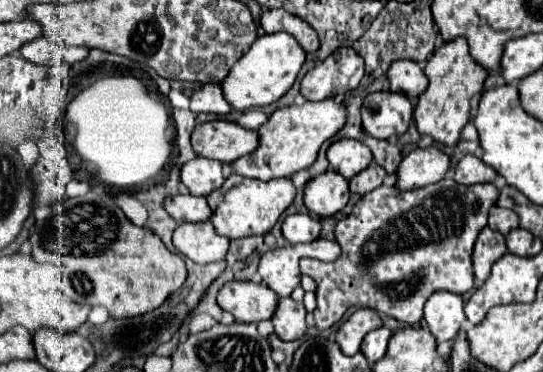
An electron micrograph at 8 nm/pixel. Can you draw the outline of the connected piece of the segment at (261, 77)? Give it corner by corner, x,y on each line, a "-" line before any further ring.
288,33
262,35
230,69
228,77
222,81
222,91
226,101
236,111
248,111
252,107
264,107
278,101
296,81
306,53
302,45

